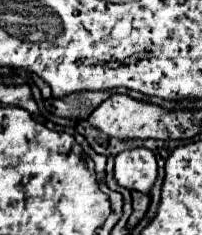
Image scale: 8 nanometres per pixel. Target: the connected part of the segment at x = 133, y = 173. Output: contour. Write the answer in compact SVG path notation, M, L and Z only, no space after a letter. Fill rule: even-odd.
M127 149L115 157L115 181L133 191L149 193L157 179L157 161L155 155L145 149Z

